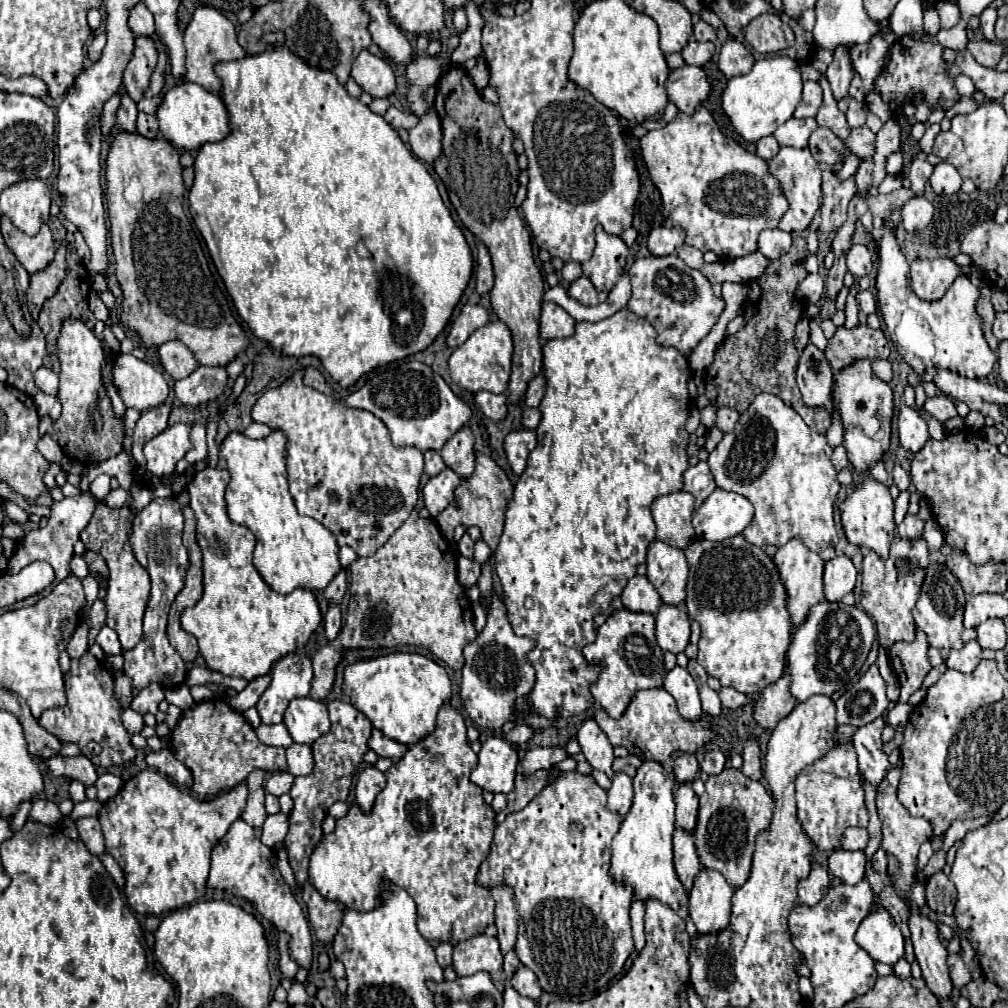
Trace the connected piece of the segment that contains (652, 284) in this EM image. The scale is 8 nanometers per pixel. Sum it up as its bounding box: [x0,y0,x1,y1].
[628,255,724,355]

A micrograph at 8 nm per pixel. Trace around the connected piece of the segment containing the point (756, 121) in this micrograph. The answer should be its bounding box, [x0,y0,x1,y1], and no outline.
[722,57,802,141]

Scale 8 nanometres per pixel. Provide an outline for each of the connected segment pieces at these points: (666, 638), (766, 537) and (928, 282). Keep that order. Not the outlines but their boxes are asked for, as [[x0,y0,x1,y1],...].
[[656,605,690,653],[708,393,840,553],[910,259,960,301]]

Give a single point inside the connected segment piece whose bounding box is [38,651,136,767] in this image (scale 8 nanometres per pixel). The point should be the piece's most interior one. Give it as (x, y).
(92, 713)

